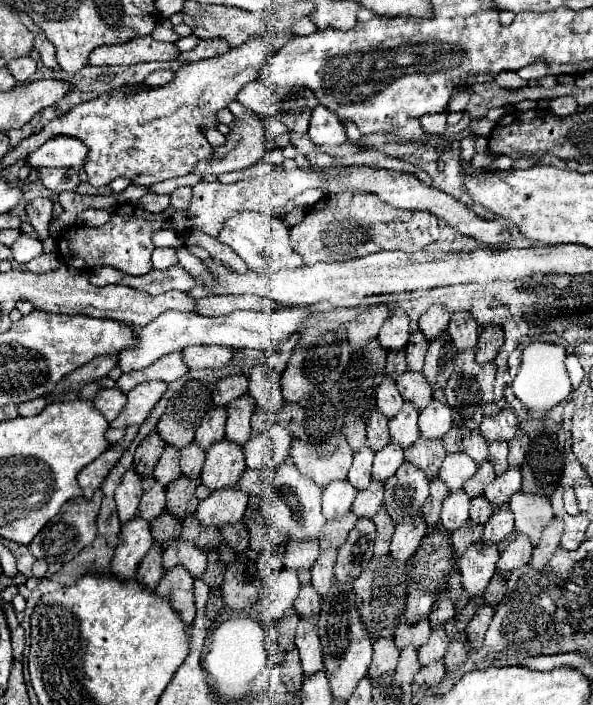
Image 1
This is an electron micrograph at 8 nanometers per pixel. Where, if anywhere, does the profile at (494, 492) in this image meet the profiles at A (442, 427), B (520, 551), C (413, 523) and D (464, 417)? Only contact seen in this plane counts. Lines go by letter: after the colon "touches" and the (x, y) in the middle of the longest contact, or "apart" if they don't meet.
A: apart
B: apart
C: apart
D: apart

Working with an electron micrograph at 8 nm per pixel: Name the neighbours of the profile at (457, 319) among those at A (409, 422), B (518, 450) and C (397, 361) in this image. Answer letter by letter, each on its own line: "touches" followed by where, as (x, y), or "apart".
A: apart
B: apart
C: apart

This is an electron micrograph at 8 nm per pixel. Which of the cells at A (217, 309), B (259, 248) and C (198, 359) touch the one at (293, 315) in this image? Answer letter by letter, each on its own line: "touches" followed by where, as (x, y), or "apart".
A: touches (235, 311)
B: apart
C: touches (210, 345)

